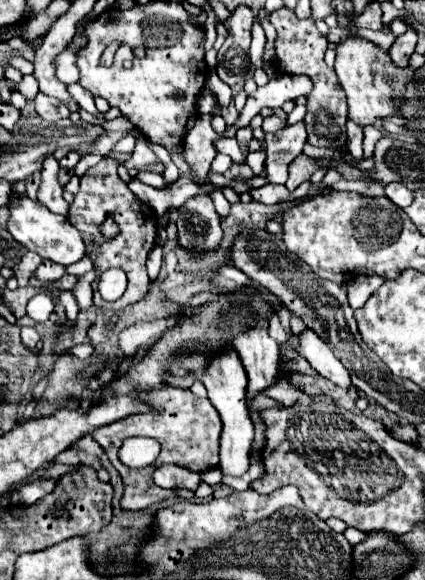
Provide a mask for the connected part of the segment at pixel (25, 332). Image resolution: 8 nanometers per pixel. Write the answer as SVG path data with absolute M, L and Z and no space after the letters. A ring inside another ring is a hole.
M22 326L22 344L24 344L26 348L34 350L38 340L40 340L40 336L38 336L38 332L36 332L34 328L30 328L30 326Z

